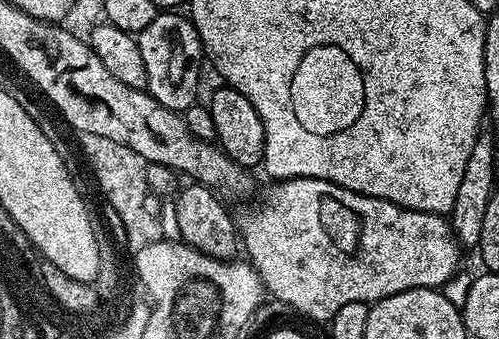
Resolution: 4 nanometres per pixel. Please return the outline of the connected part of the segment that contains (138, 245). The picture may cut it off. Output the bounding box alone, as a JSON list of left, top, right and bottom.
[77,133,162,252]

